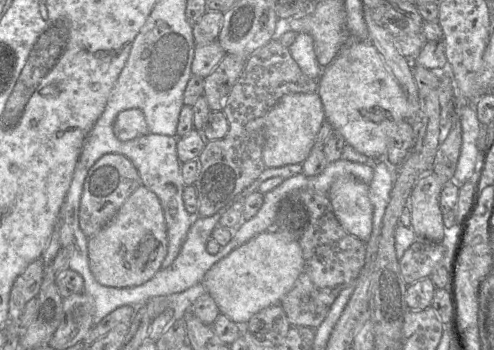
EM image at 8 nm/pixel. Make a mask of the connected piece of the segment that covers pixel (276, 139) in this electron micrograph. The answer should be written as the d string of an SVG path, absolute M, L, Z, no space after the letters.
M317 92L284 95L265 117L265 143L262 151L265 166L302 164L314 146L314 139L324 120L323 104Z

